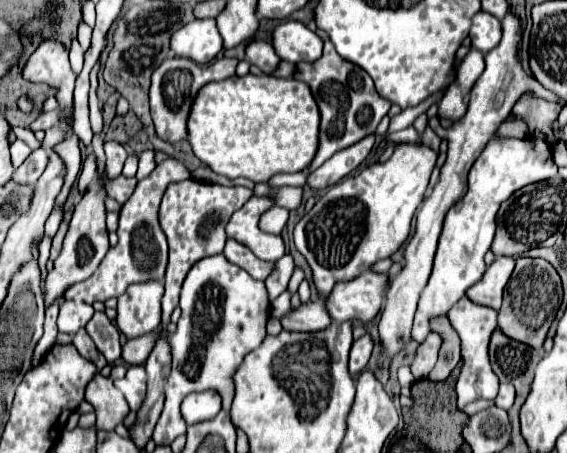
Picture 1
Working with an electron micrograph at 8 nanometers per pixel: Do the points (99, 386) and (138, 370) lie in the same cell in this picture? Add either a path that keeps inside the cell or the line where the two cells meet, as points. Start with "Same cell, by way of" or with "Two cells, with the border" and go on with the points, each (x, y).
Two cells, with the border (128, 366), (126, 376), (123, 379), (115, 380), (114, 385), (124, 394), (124, 397), (127, 401), (127, 406), (129, 406), (129, 410)

